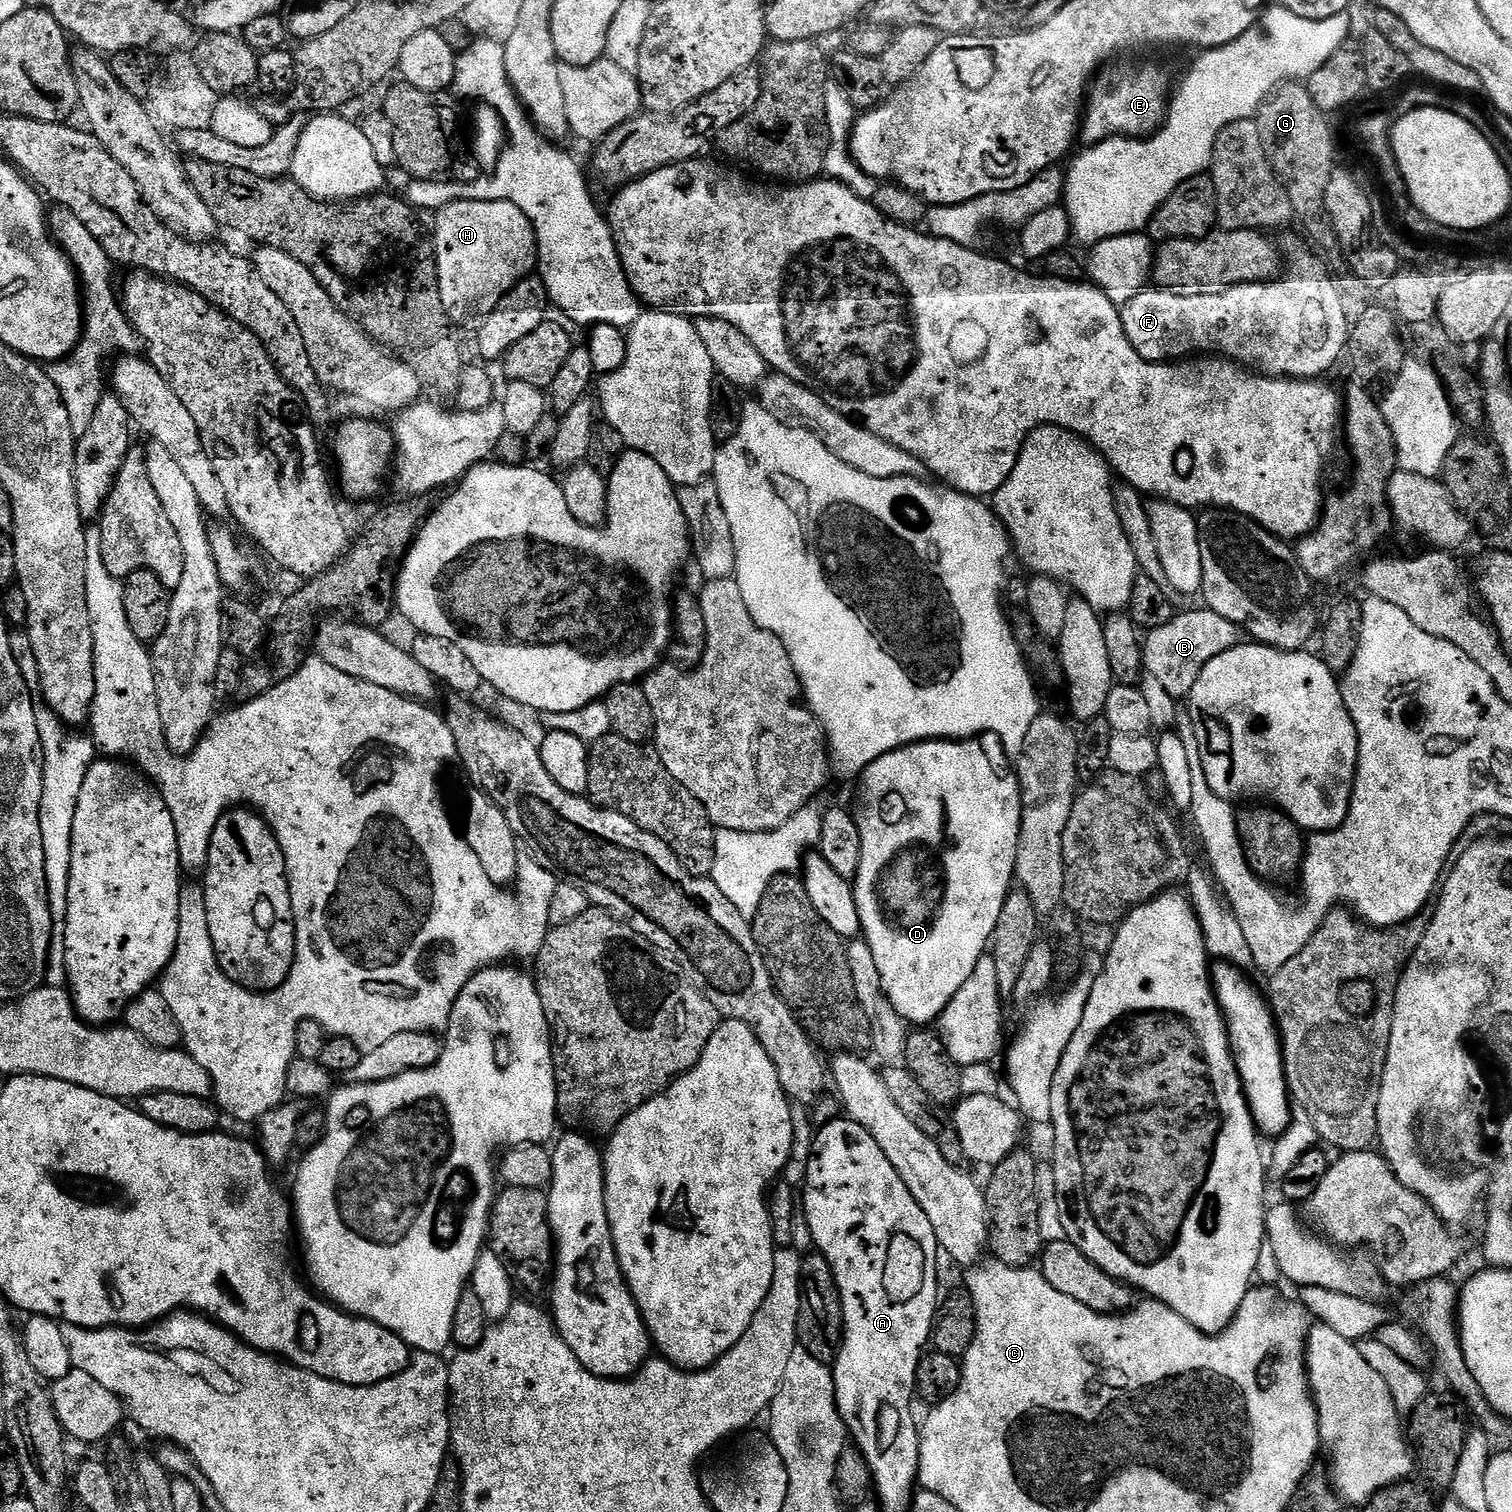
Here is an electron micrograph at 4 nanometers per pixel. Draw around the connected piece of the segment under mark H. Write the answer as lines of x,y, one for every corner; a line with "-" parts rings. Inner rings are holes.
455,201
437,211
436,265
442,306
458,326
490,314
501,298
537,267
536,235
532,223
514,202

